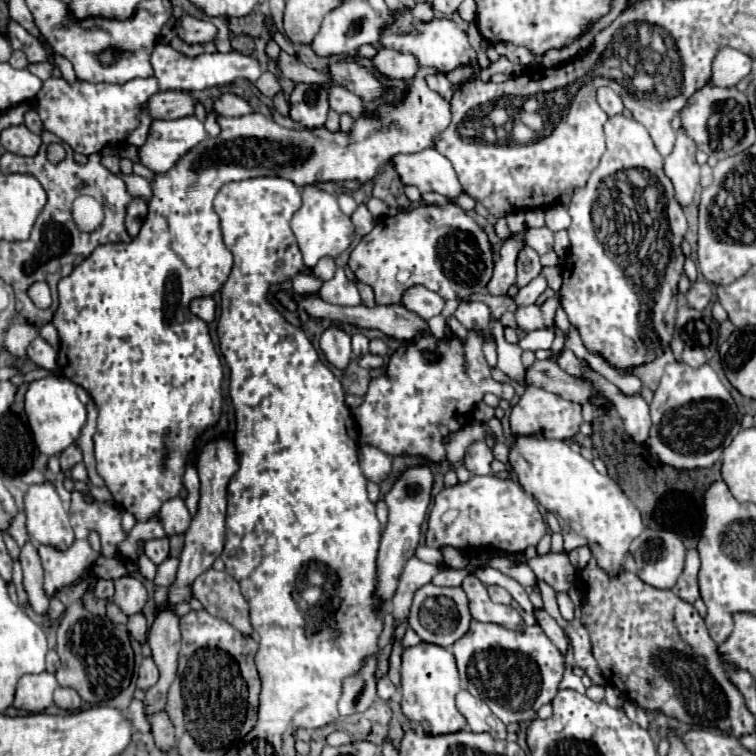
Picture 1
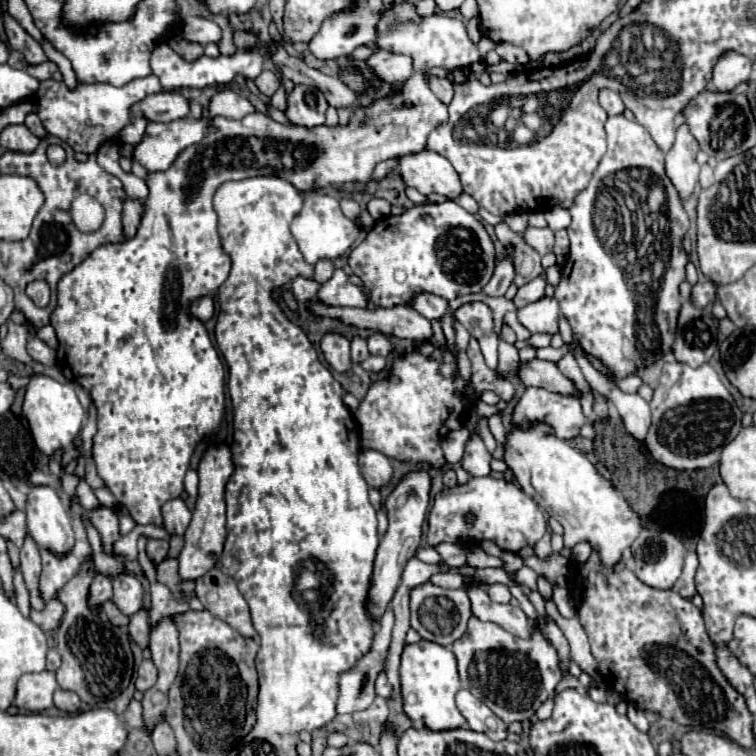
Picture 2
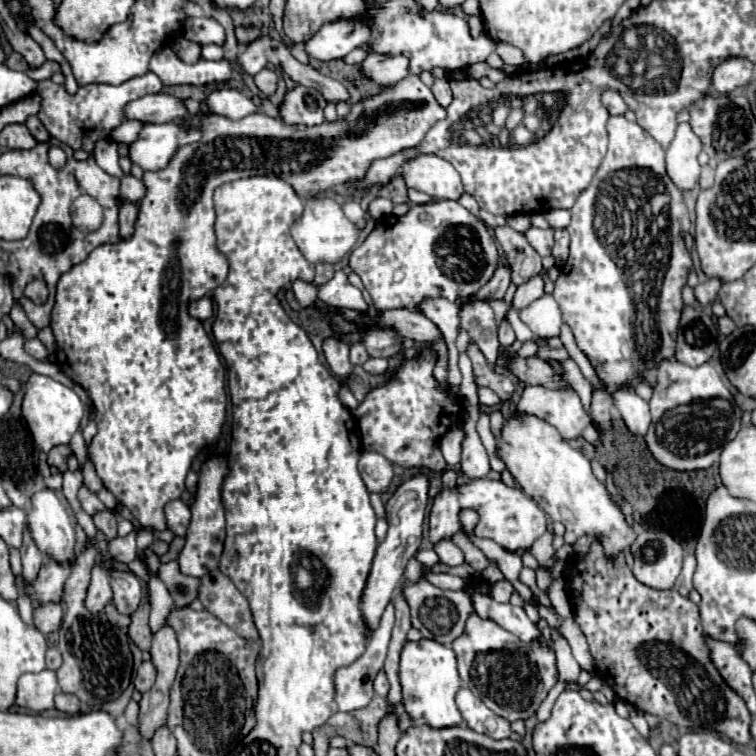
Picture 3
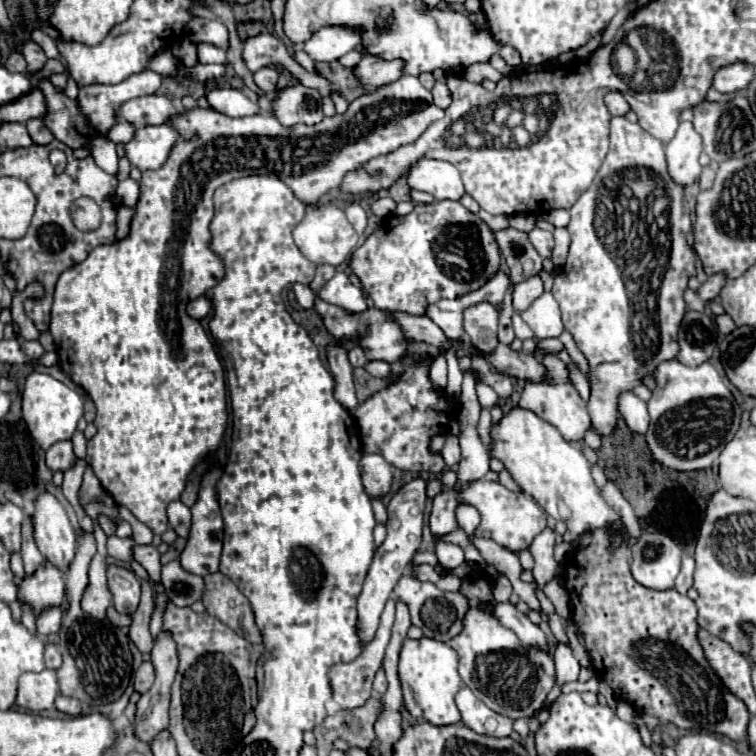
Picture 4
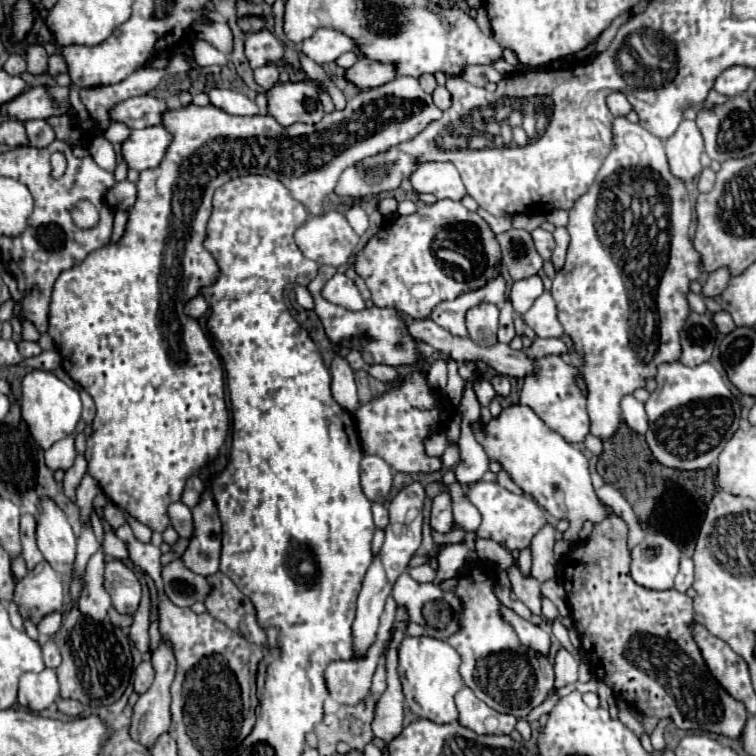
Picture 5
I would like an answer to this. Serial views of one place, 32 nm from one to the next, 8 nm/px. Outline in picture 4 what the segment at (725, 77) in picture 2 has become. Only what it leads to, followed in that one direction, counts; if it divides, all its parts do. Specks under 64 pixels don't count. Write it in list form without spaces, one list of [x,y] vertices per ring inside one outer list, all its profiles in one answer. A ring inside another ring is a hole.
[[[730,64],[716,72],[714,76],[714,88],[722,94],[732,94],[738,90],[744,90],[750,80],[754,78],[754,66],[750,64]]]

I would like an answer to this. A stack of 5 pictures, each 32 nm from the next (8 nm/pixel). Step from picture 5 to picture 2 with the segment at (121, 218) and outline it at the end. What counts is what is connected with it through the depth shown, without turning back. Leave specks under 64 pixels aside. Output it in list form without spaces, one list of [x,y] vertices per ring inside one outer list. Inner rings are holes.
[[[128,200],[122,208],[122,232],[126,232],[126,238],[132,238],[136,234],[140,216],[142,216],[142,202]]]

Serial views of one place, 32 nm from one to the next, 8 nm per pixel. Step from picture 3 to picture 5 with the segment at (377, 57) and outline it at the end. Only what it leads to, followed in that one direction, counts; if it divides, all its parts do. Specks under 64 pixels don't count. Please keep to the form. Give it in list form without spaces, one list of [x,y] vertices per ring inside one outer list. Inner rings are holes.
[[[358,58],[358,62],[344,72],[344,78],[360,90],[368,90],[368,88],[376,88],[394,80],[396,70],[390,64],[386,66],[386,64],[372,62],[368,58]]]

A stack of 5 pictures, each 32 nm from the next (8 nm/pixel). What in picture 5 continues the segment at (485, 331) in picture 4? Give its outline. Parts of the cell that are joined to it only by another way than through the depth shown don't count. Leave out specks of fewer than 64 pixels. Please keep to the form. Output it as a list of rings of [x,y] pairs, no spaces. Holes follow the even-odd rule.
[[[480,304],[474,306],[466,314],[466,326],[470,332],[470,338],[480,346],[492,346],[496,344],[496,332],[498,332],[498,306],[494,304]]]

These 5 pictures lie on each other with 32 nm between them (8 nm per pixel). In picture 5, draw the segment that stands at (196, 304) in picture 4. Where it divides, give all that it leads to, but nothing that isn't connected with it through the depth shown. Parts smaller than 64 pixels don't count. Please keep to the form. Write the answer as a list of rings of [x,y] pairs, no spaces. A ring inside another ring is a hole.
[[[194,296],[194,300],[186,302],[186,314],[190,318],[200,318],[200,316],[204,316],[206,310],[208,310],[208,304],[202,296]]]

